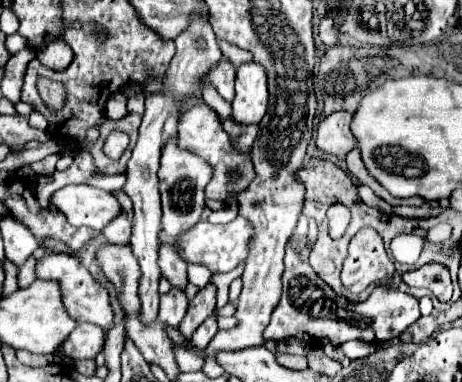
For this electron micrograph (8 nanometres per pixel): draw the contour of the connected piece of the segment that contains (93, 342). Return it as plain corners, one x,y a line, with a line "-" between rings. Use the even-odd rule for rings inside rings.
79,323
75,331
69,335
67,343
63,343
61,351
71,359
95,359
95,355
103,351
105,339
107,331
103,327

